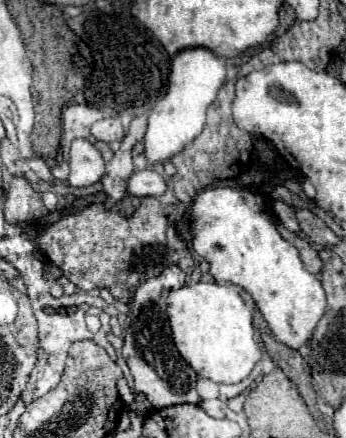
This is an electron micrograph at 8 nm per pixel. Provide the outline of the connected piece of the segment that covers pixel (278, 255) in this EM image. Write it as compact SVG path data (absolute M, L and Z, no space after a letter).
M213 186L199 192L191 207L193 248L211 264L215 280L243 286L259 306L275 338L297 350L309 342L325 312L325 290L319 278L305 270L299 252L275 228L261 192Z

